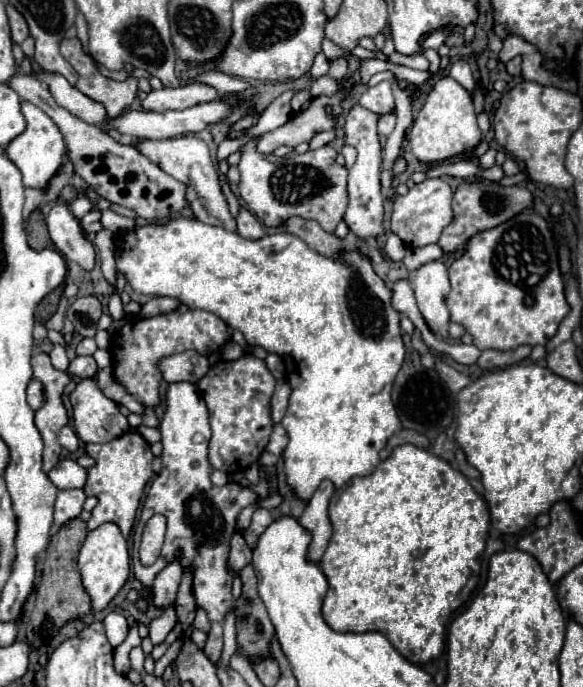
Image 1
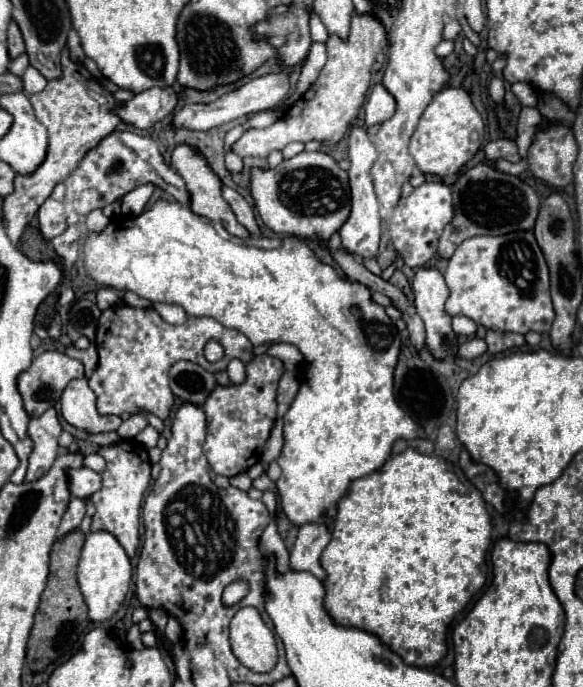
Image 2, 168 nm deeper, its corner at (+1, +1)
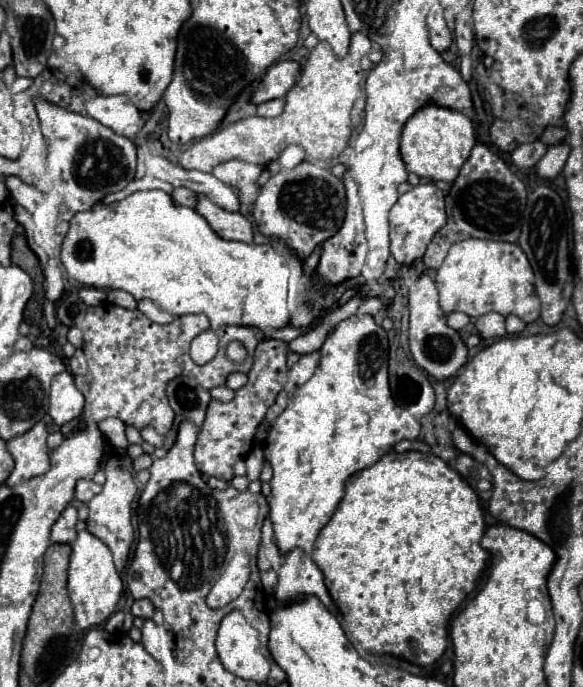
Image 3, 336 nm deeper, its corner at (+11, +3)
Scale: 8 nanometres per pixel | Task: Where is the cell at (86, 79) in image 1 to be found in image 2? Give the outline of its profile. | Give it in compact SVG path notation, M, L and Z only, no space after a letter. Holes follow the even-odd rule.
M68 47L62 51L62 71L64 75L60 81L48 81L42 93L30 97L36 119L48 129L48 155L32 175L16 177L14 193L4 199L4 215L8 219L6 231L12 243L18 243L24 227L38 213L42 201L50 197L52 189L62 183L74 171L74 165L78 165L78 161L82 161L82 157L120 123L118 117L114 117L114 105L120 105L120 101L108 93L82 63L70 59Z

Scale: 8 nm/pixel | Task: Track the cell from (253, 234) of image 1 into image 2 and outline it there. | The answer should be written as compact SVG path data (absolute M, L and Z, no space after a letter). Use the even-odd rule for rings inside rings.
M224 187L224 189L222 189L222 195L224 195L224 199L228 201L228 205L232 207L236 219L248 229L250 235L258 237L258 235L260 235L260 229L258 229L254 211L252 211L252 207L246 203L246 199L244 199L236 189L230 189L230 187Z

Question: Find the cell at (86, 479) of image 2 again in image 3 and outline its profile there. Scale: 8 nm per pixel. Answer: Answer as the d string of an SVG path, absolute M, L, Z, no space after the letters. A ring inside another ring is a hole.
M80 479L76 483L76 491L74 491L74 499L80 503L88 503L96 493L100 493L100 485L94 483L92 479Z

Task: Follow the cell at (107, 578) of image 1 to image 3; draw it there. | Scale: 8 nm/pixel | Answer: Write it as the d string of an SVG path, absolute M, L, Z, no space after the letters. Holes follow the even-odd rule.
M80 531L72 543L72 559L70 559L70 571L68 571L68 595L76 609L76 623L82 629L92 627L96 623L104 623L114 611L122 595L122 577L114 565L108 545L96 539L96 535L88 531Z

